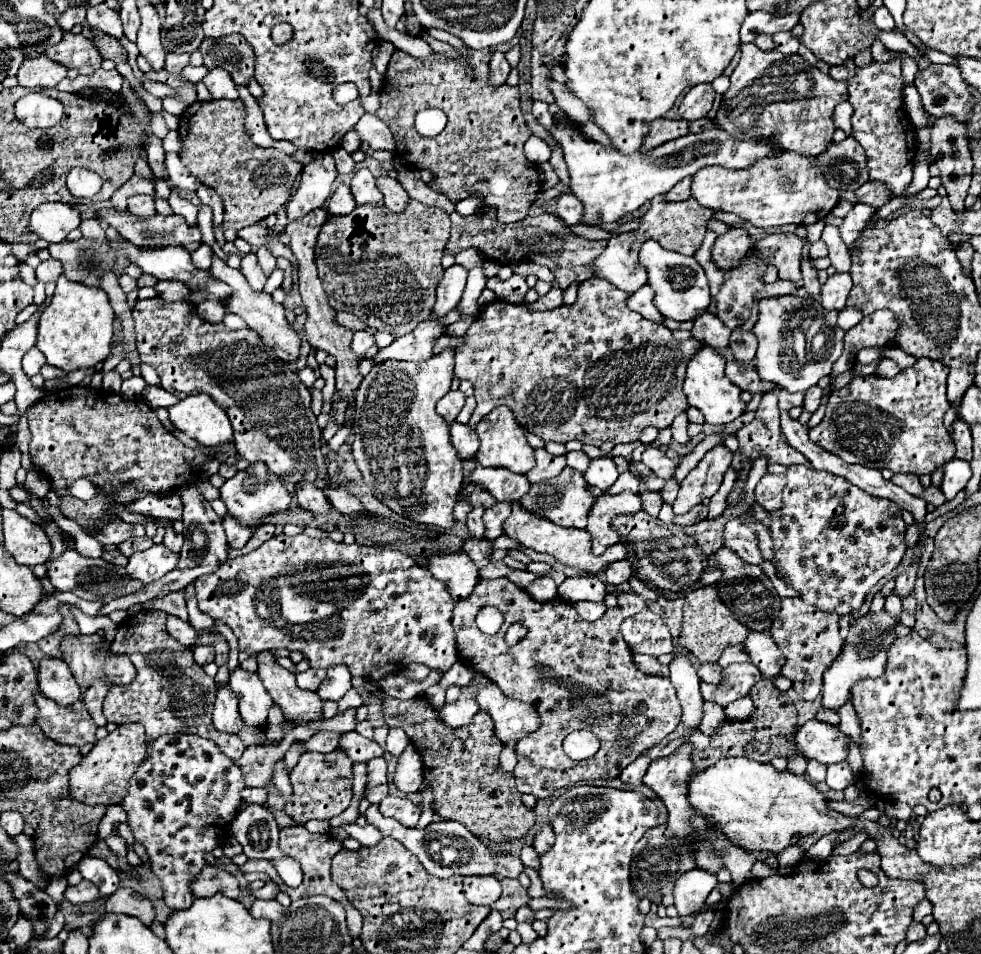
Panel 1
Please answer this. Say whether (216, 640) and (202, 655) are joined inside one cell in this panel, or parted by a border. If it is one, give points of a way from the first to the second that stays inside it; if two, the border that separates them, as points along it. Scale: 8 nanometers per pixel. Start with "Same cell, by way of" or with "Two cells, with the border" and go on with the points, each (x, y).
Two cells, with the border (195, 645), (212, 646), (212, 648), (214, 648), (215, 650), (214, 661)

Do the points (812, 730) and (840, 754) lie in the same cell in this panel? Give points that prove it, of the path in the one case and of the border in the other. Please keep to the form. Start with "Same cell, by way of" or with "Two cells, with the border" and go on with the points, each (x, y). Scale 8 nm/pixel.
Same cell, by way of (826, 741)

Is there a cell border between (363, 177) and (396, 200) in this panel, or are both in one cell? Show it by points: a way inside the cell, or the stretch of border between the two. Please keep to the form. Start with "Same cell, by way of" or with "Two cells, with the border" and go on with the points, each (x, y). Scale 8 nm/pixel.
Two cells, with the border (375, 179), (376, 186), (379, 188), (379, 191), (382, 193), (383, 196), (383, 204)

